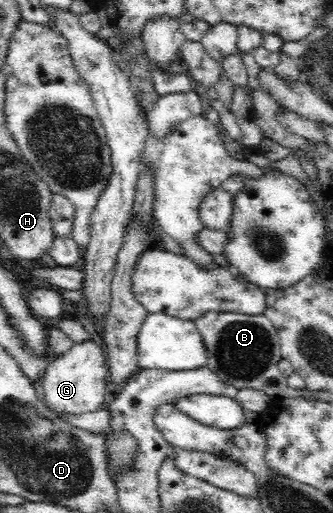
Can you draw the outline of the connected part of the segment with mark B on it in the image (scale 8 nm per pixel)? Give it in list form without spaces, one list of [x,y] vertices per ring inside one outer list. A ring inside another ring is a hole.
[[[209,310],[209,312],[205,312],[205,314],[201,314],[199,318],[196,318],[194,323],[197,325],[207,349],[206,367],[212,370],[219,377],[219,380],[241,389],[255,388],[256,390],[263,390],[265,394],[273,399],[278,397],[311,397],[309,390],[292,389],[287,385],[286,377],[281,374],[279,367],[277,367],[277,363],[282,359],[277,329],[273,327],[271,321],[263,313],[239,314],[238,312]]]

